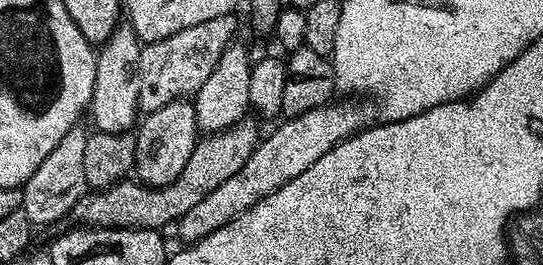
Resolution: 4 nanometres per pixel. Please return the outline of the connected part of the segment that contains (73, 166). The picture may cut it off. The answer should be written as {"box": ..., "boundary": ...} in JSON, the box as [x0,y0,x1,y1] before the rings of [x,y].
{"box":[21,126,89,226],"boundary":[[[74,126],[72,130],[39,162],[39,170],[31,174],[31,178],[21,188],[23,202],[21,211],[27,214],[27,218],[34,226],[41,224],[53,224],[56,220],[64,221],[69,212],[79,202],[79,198],[87,191],[85,175],[83,174],[83,146],[87,142],[89,132]]]}

